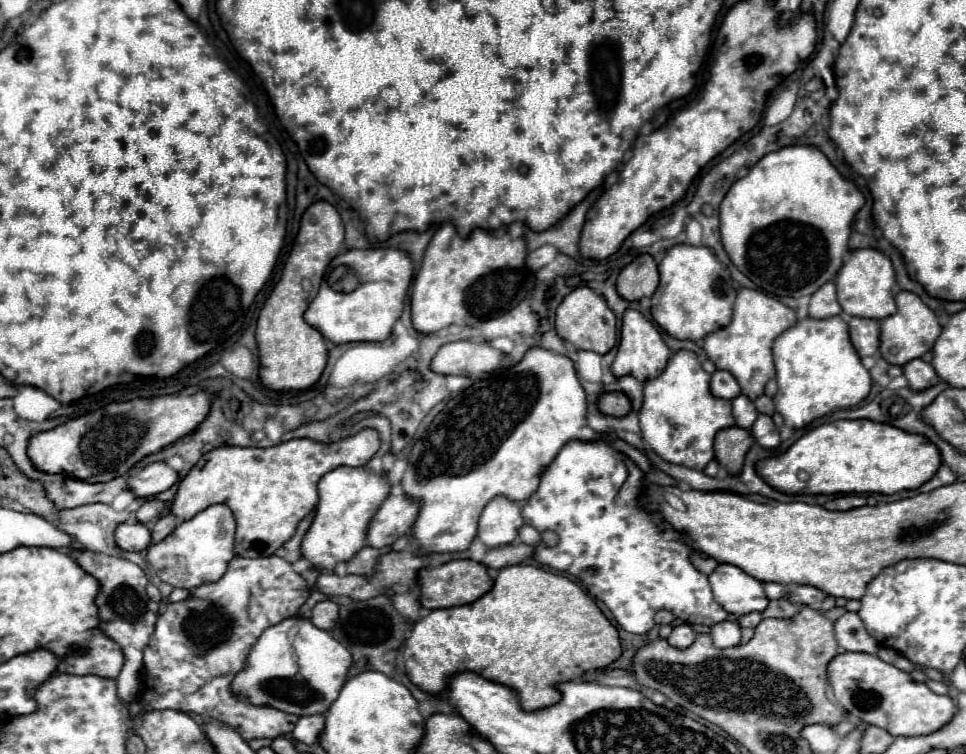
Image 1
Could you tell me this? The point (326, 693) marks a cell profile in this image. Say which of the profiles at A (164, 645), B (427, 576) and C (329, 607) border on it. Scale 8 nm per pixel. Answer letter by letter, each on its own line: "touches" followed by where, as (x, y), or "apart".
A: touches (263, 705)
B: apart
C: touches (316, 625)

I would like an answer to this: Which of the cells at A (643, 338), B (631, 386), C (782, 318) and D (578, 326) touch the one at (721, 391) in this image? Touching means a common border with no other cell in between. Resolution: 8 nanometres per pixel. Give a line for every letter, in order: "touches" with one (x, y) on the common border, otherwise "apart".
A: apart
B: apart
C: touches (733, 377)
D: apart

